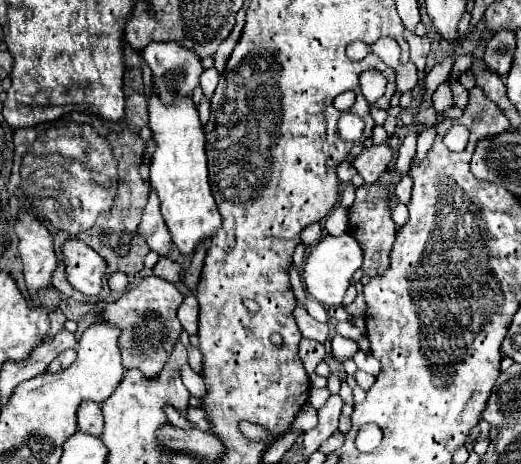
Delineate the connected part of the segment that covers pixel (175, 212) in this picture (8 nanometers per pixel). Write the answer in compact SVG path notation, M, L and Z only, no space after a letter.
M155 95L149 101L149 127L153 131L153 139L157 141L157 151L151 161L151 183L161 201L161 215L167 223L171 239L181 255L191 255L195 247L207 239L211 239L221 229L221 215L215 205L215 199L209 189L207 179L207 157L205 157L205 137L203 127L199 123L197 109L191 99L175 101L175 105L163 105Z

